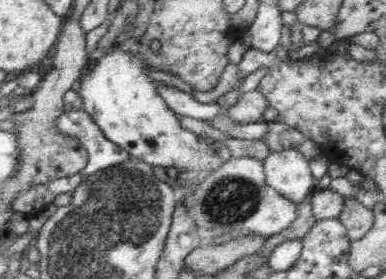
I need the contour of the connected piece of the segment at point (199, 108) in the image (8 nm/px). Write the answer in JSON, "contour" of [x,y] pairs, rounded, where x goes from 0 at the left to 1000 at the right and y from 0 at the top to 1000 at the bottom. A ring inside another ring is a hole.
{"contour":[[[420,294],[409,297],[415,337],[433,358],[435,380],[443,380],[472,416],[544,434],[549,423],[560,423],[565,401],[580,398],[562,366],[523,369],[466,315],[435,308]]]}

